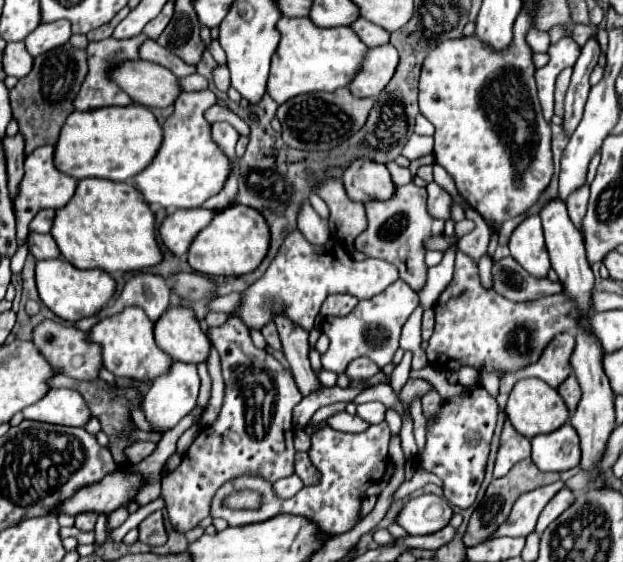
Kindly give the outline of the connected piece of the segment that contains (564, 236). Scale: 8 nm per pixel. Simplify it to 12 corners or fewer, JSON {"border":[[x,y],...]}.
{"border":[[558,197],[542,207],[546,247],[564,295],[590,305],[594,275],[582,233]]}

